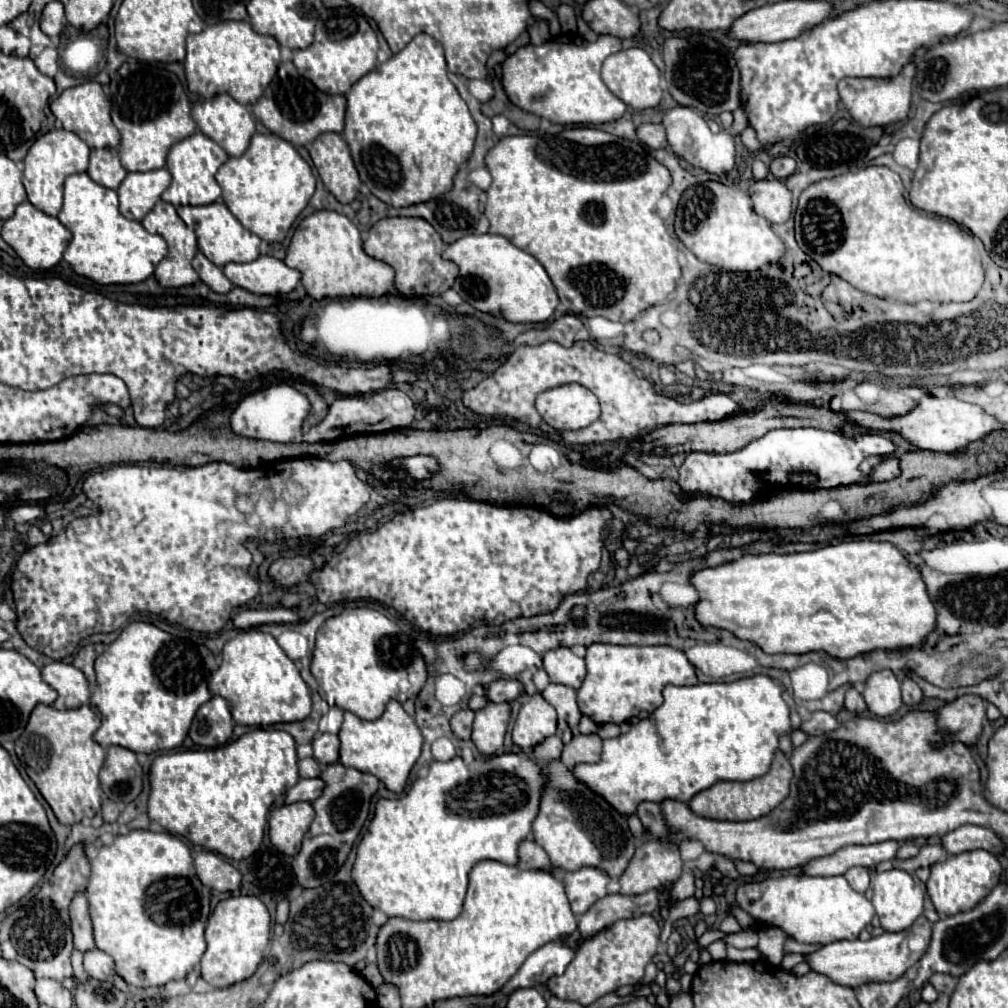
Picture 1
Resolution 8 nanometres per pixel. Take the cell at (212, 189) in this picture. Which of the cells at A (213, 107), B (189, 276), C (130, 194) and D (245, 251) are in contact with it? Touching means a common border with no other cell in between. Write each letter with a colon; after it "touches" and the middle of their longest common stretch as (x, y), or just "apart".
A: touches (215, 141)
B: touches (168, 203)
C: touches (170, 181)
D: touches (197, 205)

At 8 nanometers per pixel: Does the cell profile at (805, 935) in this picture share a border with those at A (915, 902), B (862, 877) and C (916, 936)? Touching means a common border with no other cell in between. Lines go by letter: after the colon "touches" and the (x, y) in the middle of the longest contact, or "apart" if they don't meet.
A: touches (873, 906)
B: touches (852, 887)
C: touches (841, 939)

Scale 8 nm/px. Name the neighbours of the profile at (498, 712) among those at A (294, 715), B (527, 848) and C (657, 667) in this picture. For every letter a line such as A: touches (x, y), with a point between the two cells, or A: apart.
A: apart
B: apart
C: apart

